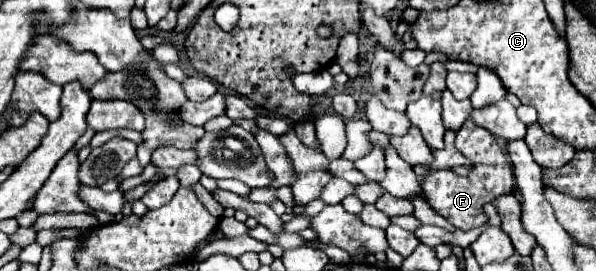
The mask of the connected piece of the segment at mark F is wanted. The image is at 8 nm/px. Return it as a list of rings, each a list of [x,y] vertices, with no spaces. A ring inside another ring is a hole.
[[[467,120],[461,126],[461,130],[457,132],[457,148],[463,150],[463,156],[473,160],[473,164],[475,164],[473,170],[467,176],[459,176],[449,170],[437,170],[437,172],[429,174],[429,178],[423,178],[421,186],[423,186],[425,200],[431,204],[431,208],[435,212],[439,212],[455,228],[469,230],[469,228],[477,228],[477,226],[487,224],[489,218],[483,212],[483,206],[503,194],[511,194],[513,184],[515,184],[515,176],[513,176],[513,168],[509,164],[509,158],[499,148],[493,134],[479,128],[477,124],[473,124],[473,120]]]

